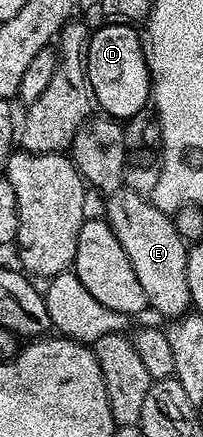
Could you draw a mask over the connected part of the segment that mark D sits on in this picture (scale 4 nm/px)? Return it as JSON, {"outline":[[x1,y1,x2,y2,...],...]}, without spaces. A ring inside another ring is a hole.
{"outline":[[110,22,108,26,97,28,91,33,88,52,86,53,86,74,89,76,90,89,95,103,107,117,124,122,124,119,136,115,151,99,150,69,147,68,143,39,131,23]]}

